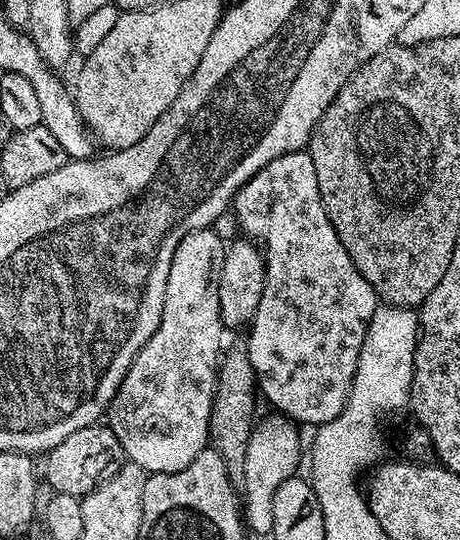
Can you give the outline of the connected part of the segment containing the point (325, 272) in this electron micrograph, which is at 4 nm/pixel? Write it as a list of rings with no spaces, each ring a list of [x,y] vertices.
[[[303,149],[301,151],[293,151],[292,153],[284,153],[280,157],[268,161],[268,165],[264,165],[264,169],[260,169],[255,173],[234,194],[232,215],[236,220],[237,230],[245,238],[257,241],[260,244],[262,258],[266,260],[264,293],[260,297],[260,305],[256,309],[253,321],[248,324],[250,336],[247,337],[246,344],[244,344],[244,350],[254,370],[257,390],[260,392],[261,398],[263,395],[274,406],[271,408],[277,414],[285,415],[286,418],[294,420],[299,425],[311,423],[311,428],[317,429],[323,423],[332,421],[346,408],[346,402],[350,396],[350,386],[354,380],[356,365],[360,357],[360,349],[364,345],[364,337],[368,333],[368,325],[372,321],[372,313],[376,313],[376,309],[380,305],[378,294],[374,292],[372,285],[368,285],[368,281],[364,281],[364,277],[360,277],[356,265],[352,265],[352,257],[348,257],[348,249],[344,249],[344,245],[340,245],[340,237],[336,237],[336,229],[332,225],[332,221],[322,204],[320,185],[316,185],[316,165],[312,165],[312,157],[309,150]]]

